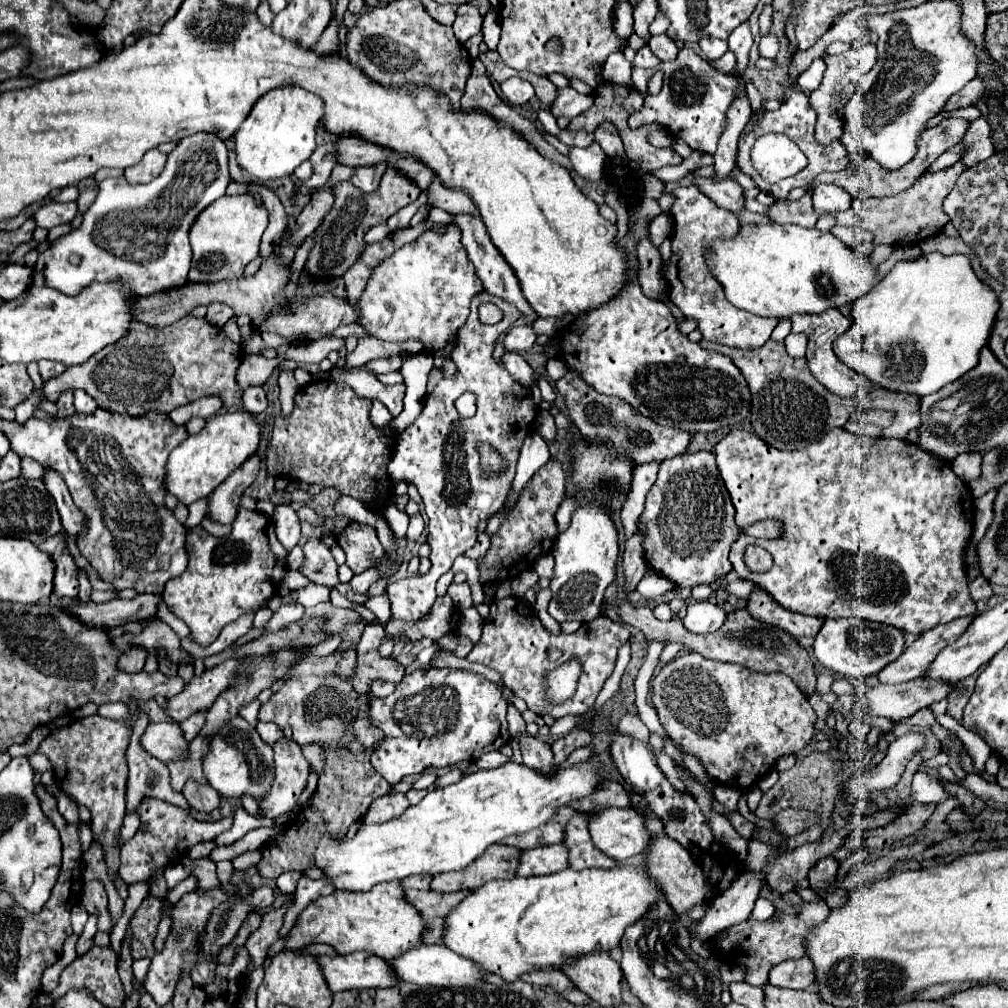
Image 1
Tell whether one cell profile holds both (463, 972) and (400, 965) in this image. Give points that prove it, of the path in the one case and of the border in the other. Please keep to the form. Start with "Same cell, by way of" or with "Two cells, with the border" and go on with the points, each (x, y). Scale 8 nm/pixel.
Same cell, by way of (428, 970)

